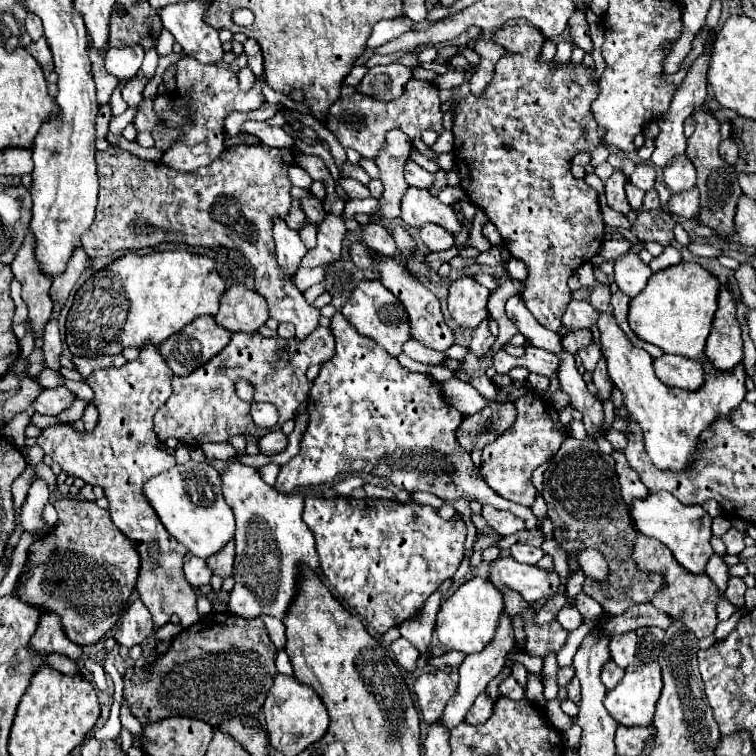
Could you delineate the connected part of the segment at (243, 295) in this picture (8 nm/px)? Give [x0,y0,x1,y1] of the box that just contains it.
[214,285,268,333]

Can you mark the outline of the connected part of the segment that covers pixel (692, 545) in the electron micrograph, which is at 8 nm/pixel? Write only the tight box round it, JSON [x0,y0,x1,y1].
[632,491,714,575]

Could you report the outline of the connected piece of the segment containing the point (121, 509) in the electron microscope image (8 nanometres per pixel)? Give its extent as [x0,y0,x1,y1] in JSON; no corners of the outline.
[38,343,198,627]

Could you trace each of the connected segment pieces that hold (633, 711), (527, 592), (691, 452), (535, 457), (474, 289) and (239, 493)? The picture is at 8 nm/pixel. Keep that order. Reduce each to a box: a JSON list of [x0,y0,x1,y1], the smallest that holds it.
[[604,663,662,725],[490,559,560,601],[596,313,744,471],[480,391,566,507],[448,277,488,329],[220,455,318,619]]

